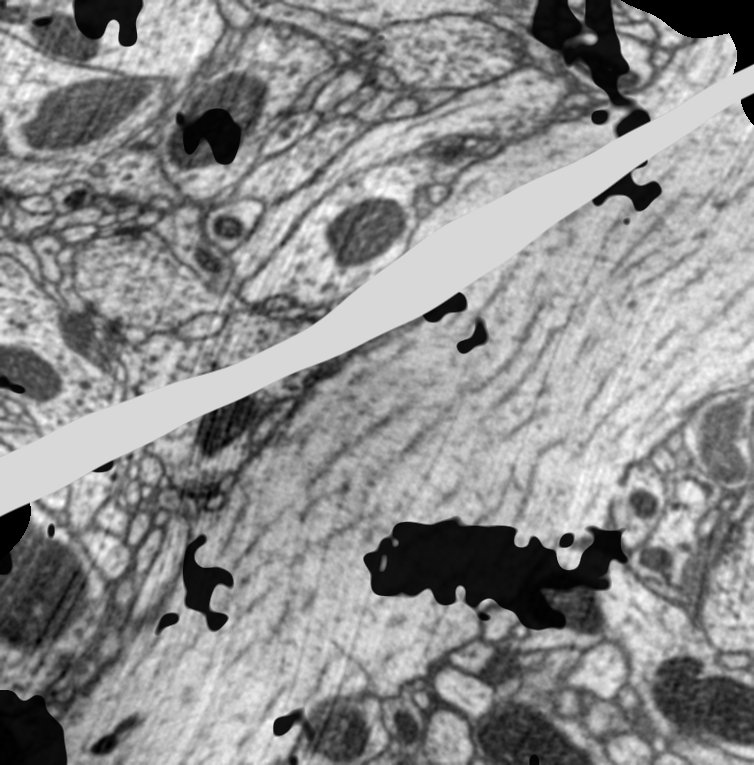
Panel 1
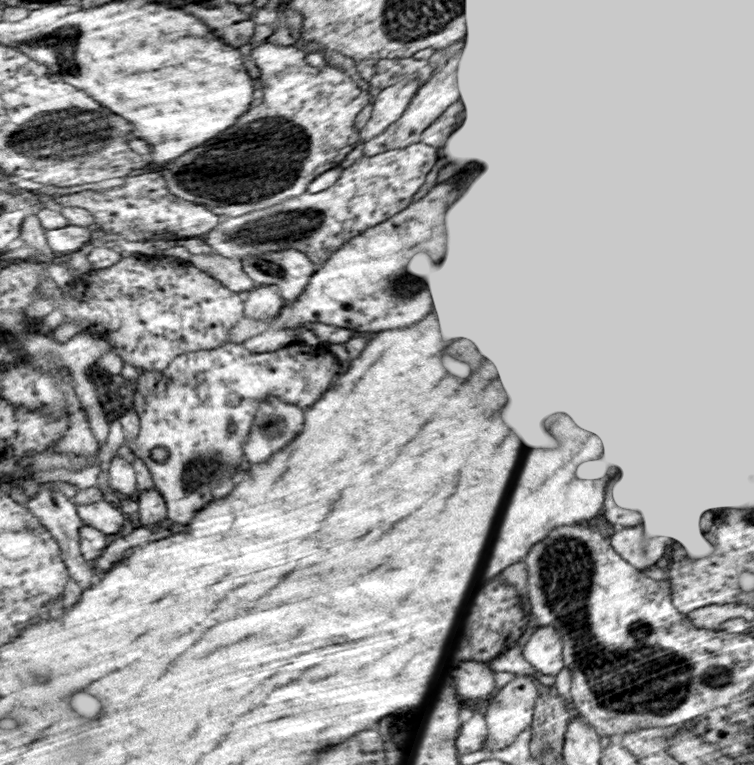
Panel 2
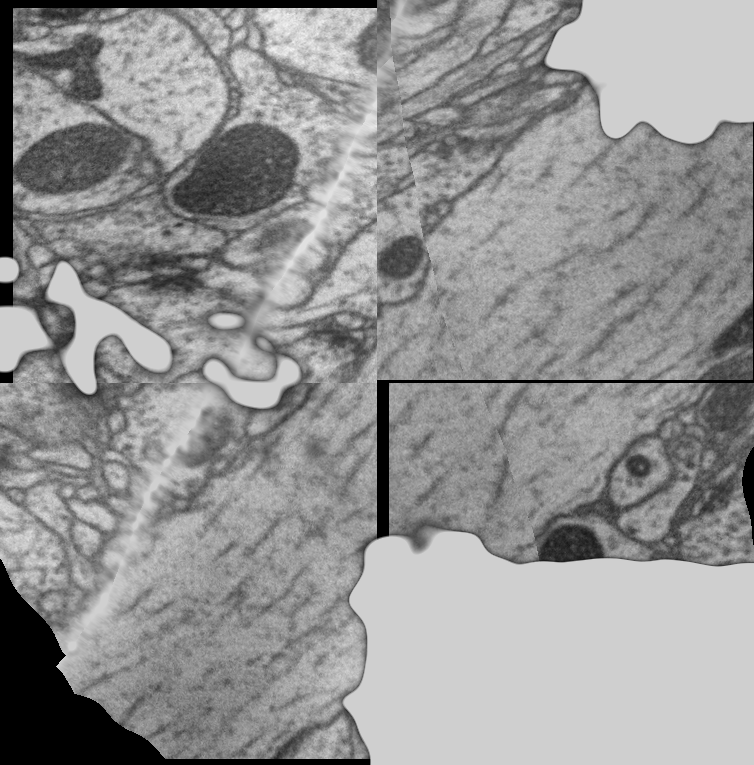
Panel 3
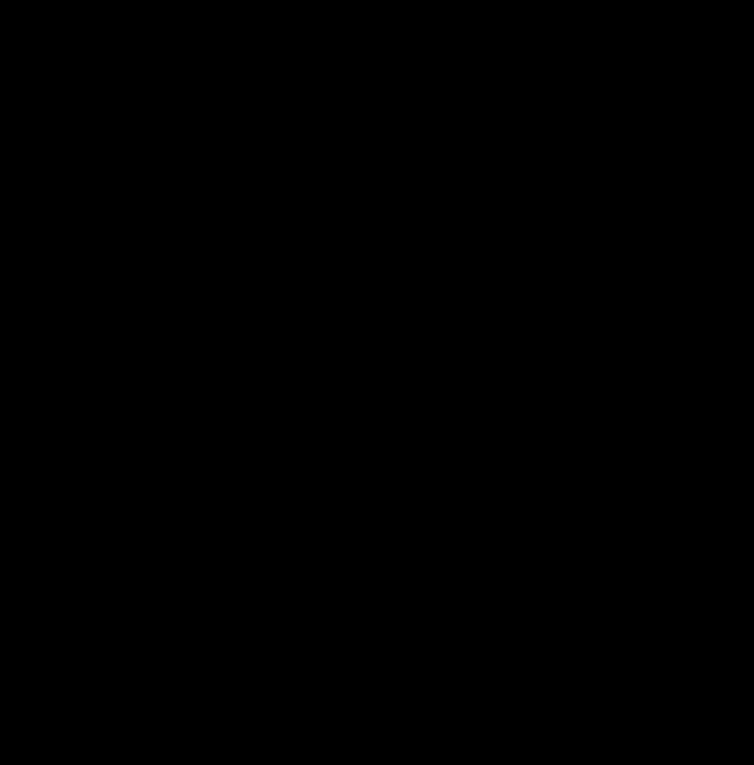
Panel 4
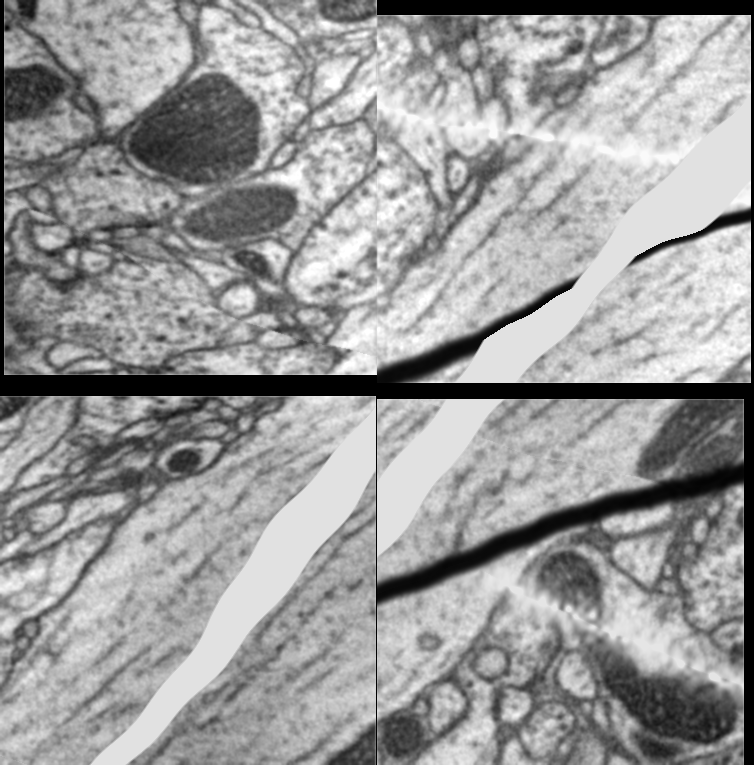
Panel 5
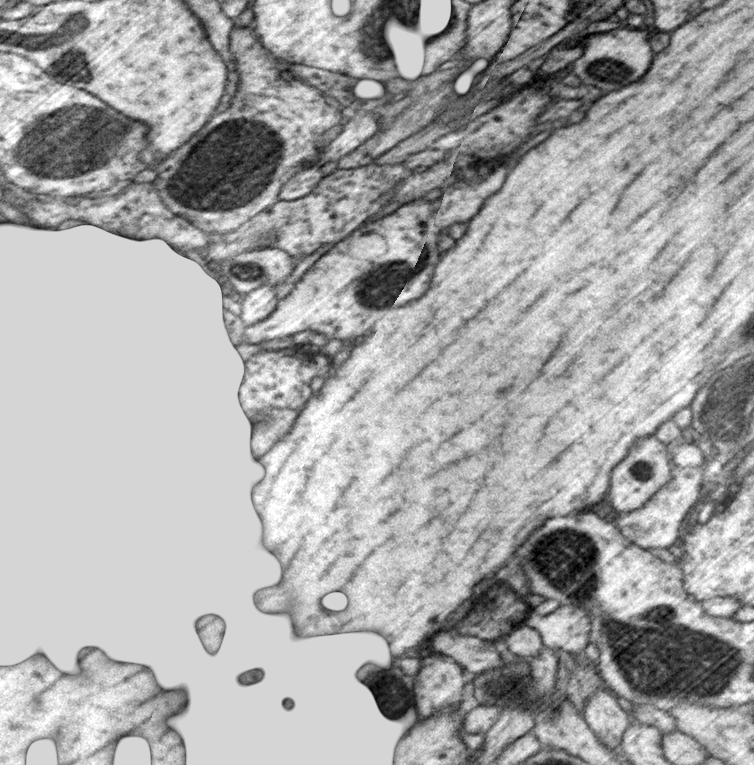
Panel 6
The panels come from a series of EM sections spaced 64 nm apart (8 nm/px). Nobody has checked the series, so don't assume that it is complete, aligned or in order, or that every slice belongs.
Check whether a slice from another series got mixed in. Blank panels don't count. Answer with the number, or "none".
none

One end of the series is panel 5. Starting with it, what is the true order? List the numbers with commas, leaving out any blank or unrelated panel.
5, 2, 3, 6, 1

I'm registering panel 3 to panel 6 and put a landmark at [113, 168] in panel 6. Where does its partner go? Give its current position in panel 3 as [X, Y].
[119, 183]

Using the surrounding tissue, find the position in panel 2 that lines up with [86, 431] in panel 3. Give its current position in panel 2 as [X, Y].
[101, 424]

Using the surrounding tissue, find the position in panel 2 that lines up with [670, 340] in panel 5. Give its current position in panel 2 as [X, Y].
[272, 707]

